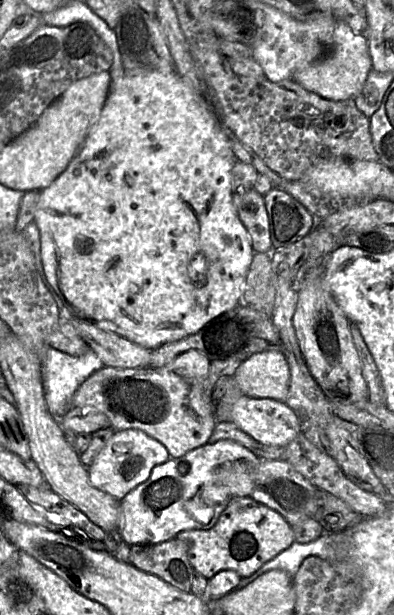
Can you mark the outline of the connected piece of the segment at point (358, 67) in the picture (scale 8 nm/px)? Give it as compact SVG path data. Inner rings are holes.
M337 21L334 26L333 40L326 53L310 65L299 69L293 80L308 91L325 99L342 101L354 99L362 93L368 74L372 68L366 36L354 32L348 24Z

